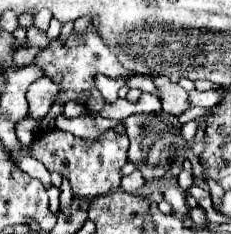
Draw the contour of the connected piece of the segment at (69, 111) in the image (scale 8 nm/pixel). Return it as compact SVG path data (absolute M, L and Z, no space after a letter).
M70 100L64 104L64 116L66 118L78 118L82 112L86 112L86 106L76 102L76 100Z

